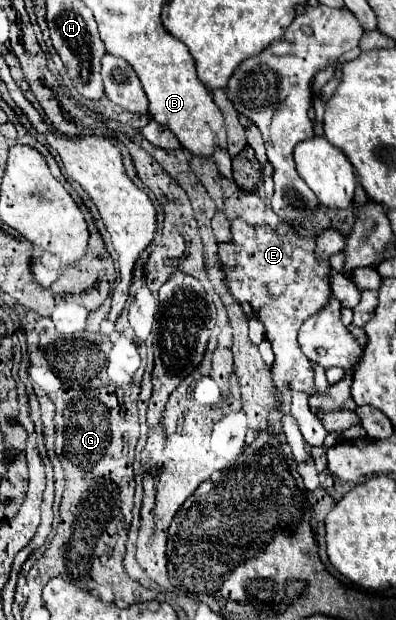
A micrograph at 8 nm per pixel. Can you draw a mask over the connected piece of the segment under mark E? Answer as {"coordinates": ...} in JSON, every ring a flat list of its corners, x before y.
{"coordinates":[[245,221,231,223,233,239,229,243,219,245,217,259,219,271,225,275,225,285,229,293,247,301,257,319,265,325,265,333,269,343,273,345,275,363,273,363,273,381,279,391,303,391,315,395,313,381,313,365,303,355,297,343,297,331,301,323,319,313,331,295,331,265,329,261,319,261,315,257,315,239,305,239,291,225,279,223,277,227,269,225,247,225]]}

